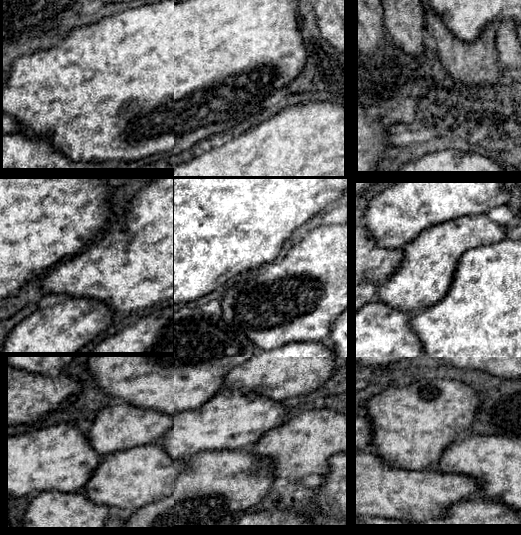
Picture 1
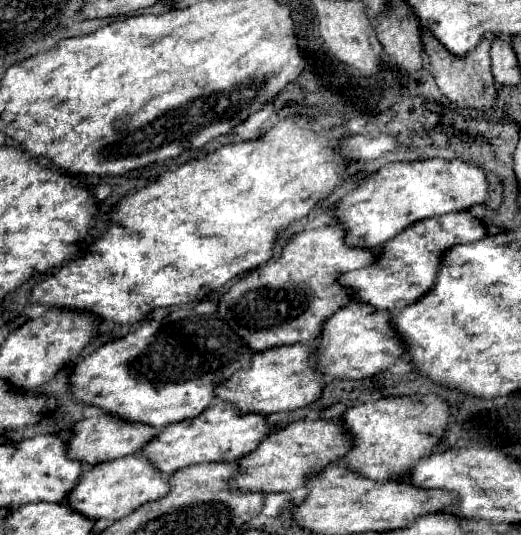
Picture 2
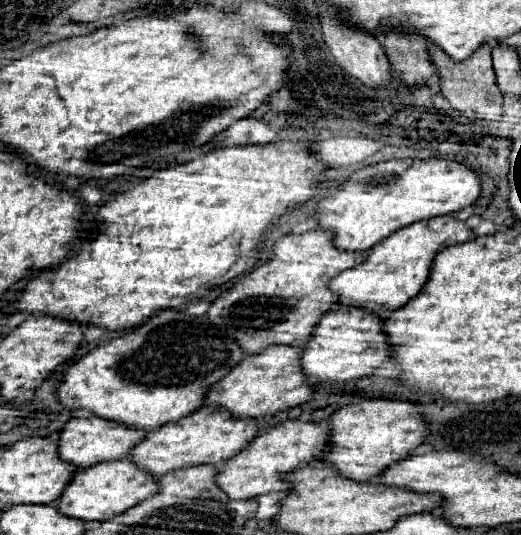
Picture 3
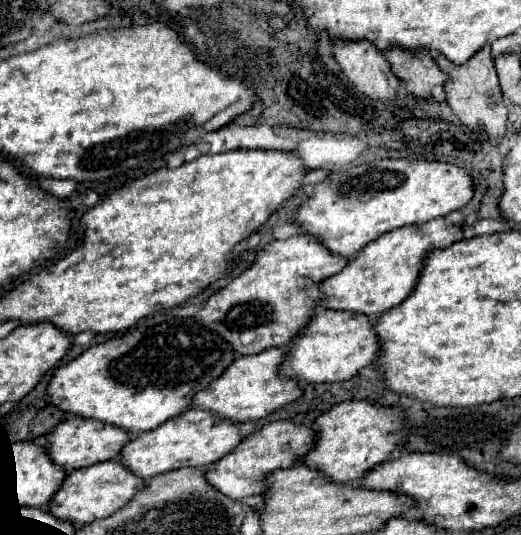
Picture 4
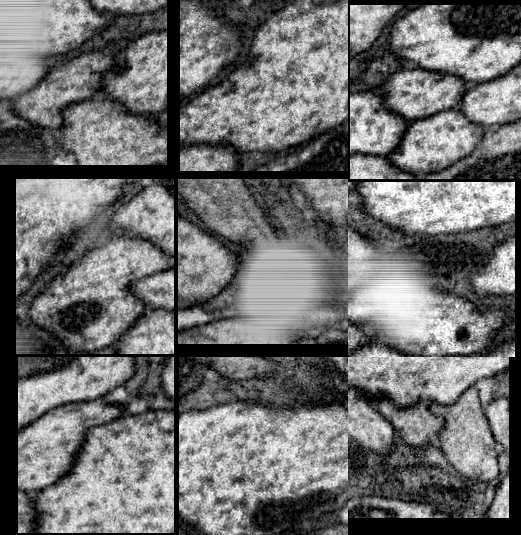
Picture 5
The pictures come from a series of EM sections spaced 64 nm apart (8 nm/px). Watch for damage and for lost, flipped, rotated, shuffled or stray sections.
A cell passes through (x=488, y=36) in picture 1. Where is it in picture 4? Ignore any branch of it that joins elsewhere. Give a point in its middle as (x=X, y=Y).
(x=474, y=92)

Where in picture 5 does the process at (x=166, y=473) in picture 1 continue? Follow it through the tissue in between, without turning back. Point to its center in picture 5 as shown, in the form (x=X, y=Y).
(x=432, y=145)

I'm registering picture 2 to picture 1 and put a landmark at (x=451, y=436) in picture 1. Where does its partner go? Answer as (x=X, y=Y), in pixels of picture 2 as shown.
(x=443, y=447)

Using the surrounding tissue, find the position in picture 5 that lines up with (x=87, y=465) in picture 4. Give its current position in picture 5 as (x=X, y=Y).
(x=437, y=113)

